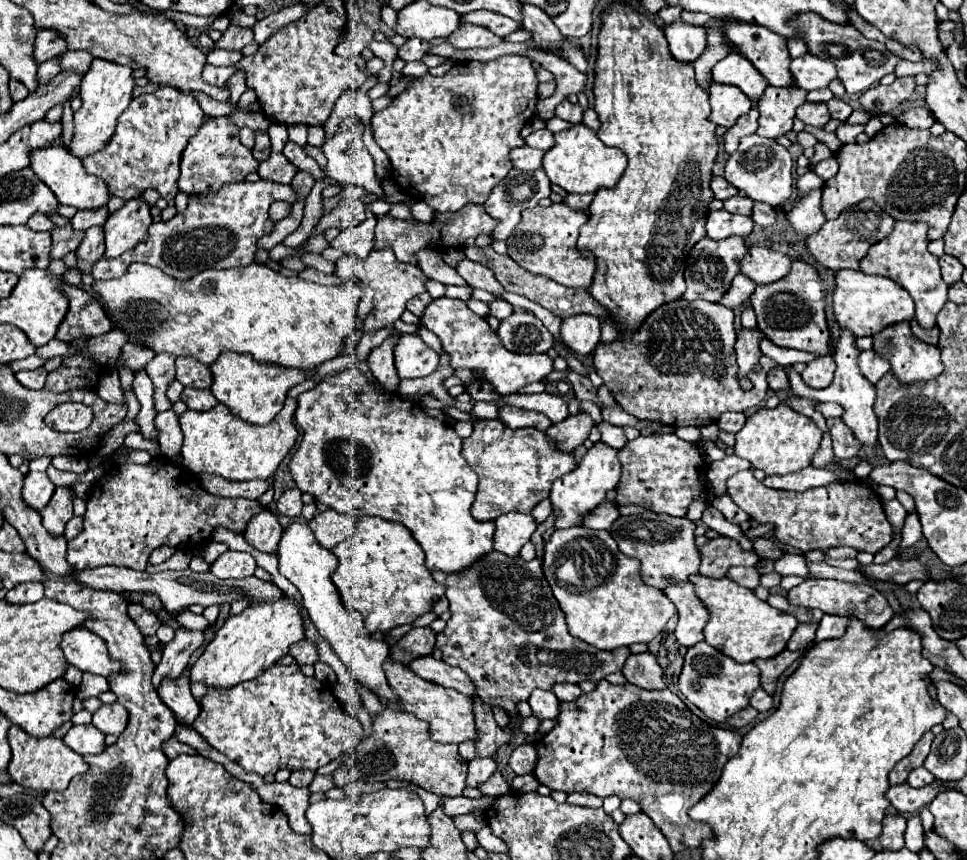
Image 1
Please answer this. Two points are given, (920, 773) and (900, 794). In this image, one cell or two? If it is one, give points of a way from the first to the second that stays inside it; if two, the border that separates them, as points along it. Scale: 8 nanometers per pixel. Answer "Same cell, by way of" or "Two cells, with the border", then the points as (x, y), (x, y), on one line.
Two cells, with the border (906, 782), (913, 788), (921, 789), (925, 786), (931, 785), (935, 780)

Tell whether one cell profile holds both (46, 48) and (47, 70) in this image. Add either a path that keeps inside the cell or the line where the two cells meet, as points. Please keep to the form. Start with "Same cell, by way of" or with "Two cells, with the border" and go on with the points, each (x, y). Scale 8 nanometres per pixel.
Two cells, with the border (39, 64), (43, 63), (44, 61), (49, 61), (50, 59), (60, 56)

